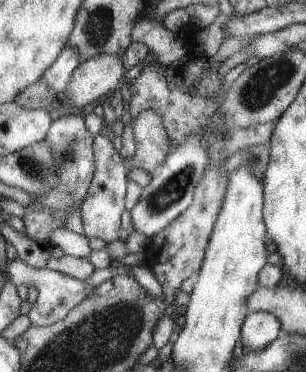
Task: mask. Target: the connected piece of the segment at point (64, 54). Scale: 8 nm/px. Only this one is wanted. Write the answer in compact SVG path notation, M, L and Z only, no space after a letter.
M66 43L57 59L46 69L41 78L47 83L48 87L60 94L69 85L73 71L77 69L81 62L79 51Z

